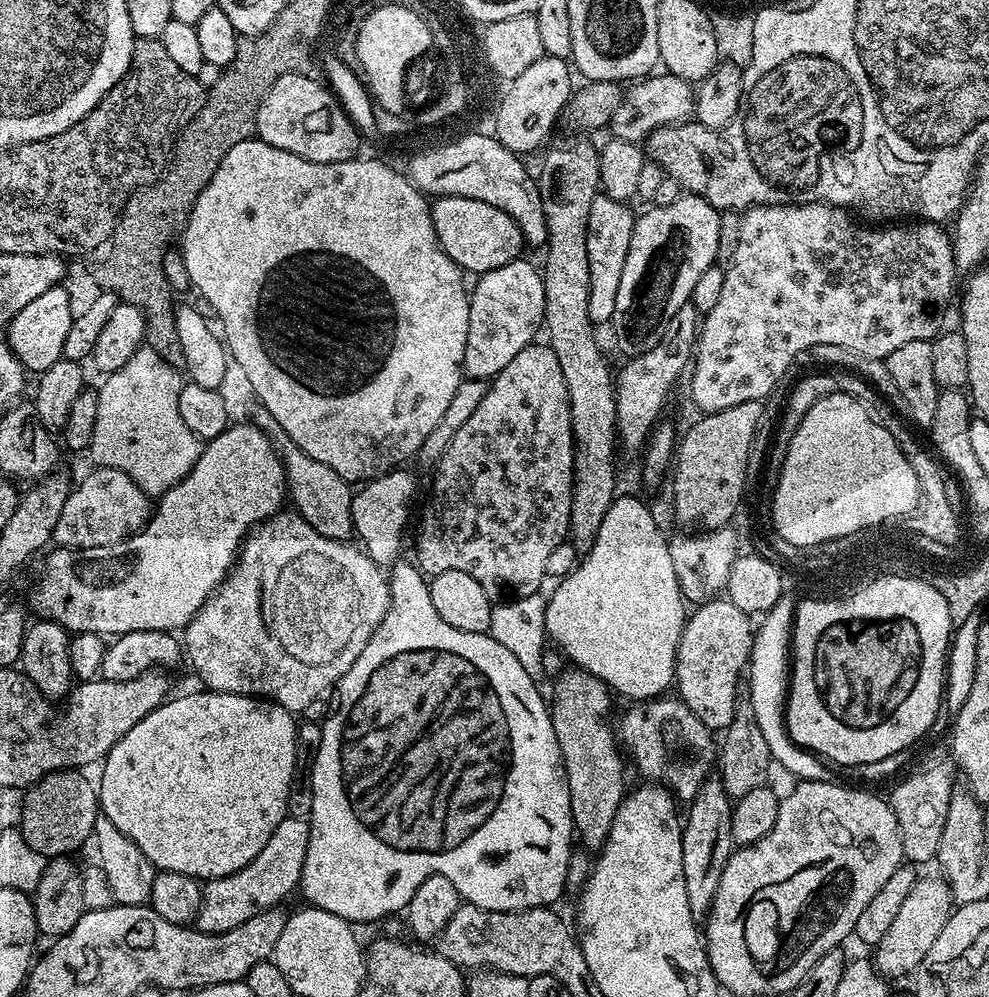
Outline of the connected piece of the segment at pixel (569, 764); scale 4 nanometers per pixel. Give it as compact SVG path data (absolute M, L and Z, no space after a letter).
M572 666L569 669L569 672L564 672L557 678L556 685L552 688L552 696L550 692L550 711L552 714L552 725L554 726L554 738L558 738L558 750L562 754L562 762L566 770L566 782L570 786L570 810L572 811L572 826L575 835L584 848L588 850L599 850L603 848L606 838L610 834L610 826L614 826L614 814L618 814L618 806L624 801L626 795L626 787L624 788L625 757L622 755L622 748L618 743L617 729L614 727L613 721L612 724L608 721L608 715L612 712L612 699L614 699L608 685L600 681L594 674L584 671L583 668Z

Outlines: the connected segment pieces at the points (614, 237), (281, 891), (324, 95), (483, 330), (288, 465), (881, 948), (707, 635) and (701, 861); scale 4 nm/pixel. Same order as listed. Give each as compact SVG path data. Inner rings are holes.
M597 194L590 202L588 223L588 257L590 258L590 318L593 325L611 321L614 302L618 302L618 282L622 282L622 266L626 266L626 254L630 250L630 238L636 225L636 216L629 205L603 194Z
M285 816L254 862L242 866L242 870L234 874L207 881L200 893L200 909L194 921L195 927L202 932L234 930L234 926L242 926L242 922L254 918L254 914L283 905L283 900L300 886L302 866L306 862L306 846L310 846L308 826L307 819Z
M304 72L282 74L262 98L256 115L256 136L278 150L290 150L310 162L342 162L353 159L362 136L344 108L321 81L311 80Z
M514 259L506 266L483 273L477 288L471 292L462 369L465 377L491 381L513 360L518 350L537 339L536 331L541 331L544 322L544 278L537 265L535 268L524 259Z
M263 406L257 407L257 412L250 416L250 420L265 432L280 456L280 461L284 463L286 492L290 500L296 503L293 504L295 511L299 512L306 522L310 522L310 526L314 526L314 530L318 530L318 534L335 540L351 541L354 536L352 526L354 492L349 481L343 480L337 472L330 470L330 466L310 458L310 454L306 454L306 450L298 447L288 437L286 430L282 430L282 426L278 426L278 422L274 418L274 414L270 414L270 410L266 410Z
M939 875L917 879L914 890L906 897L904 905L894 918L890 931L882 938L882 942L874 945L874 963L881 976L904 976L915 973L916 967L926 958L926 950L934 946L938 934L942 934L942 926L952 917L954 901L948 883Z
M727 598L705 600L697 608L700 609L693 616L691 613L685 619L682 638L678 642L674 688L675 691L680 691L677 692L679 699L690 706L690 710L694 710L698 718L702 718L704 725L713 730L723 730L730 726L730 718L734 718L736 687L745 675L748 661L752 659L754 620L749 613L738 610L738 606L734 606L734 602Z
M709 778L698 790L698 794L687 805L688 817L682 820L682 878L686 878L686 902L690 902L690 914L697 922L708 919L708 912L714 902L714 894L718 894L718 882L722 882L722 870L726 870L726 862L734 851L730 834L730 818L732 817L733 797L724 789L724 783L718 778Z

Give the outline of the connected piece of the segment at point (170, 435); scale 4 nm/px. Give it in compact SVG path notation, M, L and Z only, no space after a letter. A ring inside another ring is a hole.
M147 344L143 345L135 352L134 356L130 358L126 365L122 366L122 369L109 373L103 380L104 384L99 385L98 388L98 414L96 418L96 424L94 424L93 436L90 440L90 447L88 454L92 456L92 461L97 467L120 469L123 473L126 473L144 492L150 496L161 496L166 489L174 487L178 481L186 476L194 466L194 462L201 456L201 450L203 448L203 441L199 440L192 430L186 427L186 424L182 422L182 416L178 413L177 394L181 392L184 380L179 372L179 369L174 368L162 358L155 350L149 347Z

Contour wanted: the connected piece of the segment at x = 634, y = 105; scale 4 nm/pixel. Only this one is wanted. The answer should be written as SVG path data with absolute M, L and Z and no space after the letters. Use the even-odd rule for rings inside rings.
M649 74L633 83L632 89L624 92L622 102L618 110L614 110L614 116L610 125L610 132L618 140L645 141L651 136L655 128L680 124L687 116L693 115L696 107L696 93L689 81L671 74L656 76Z

